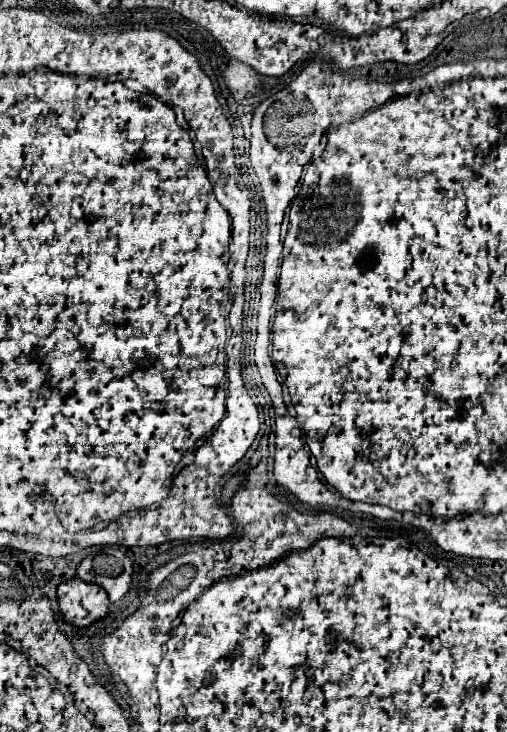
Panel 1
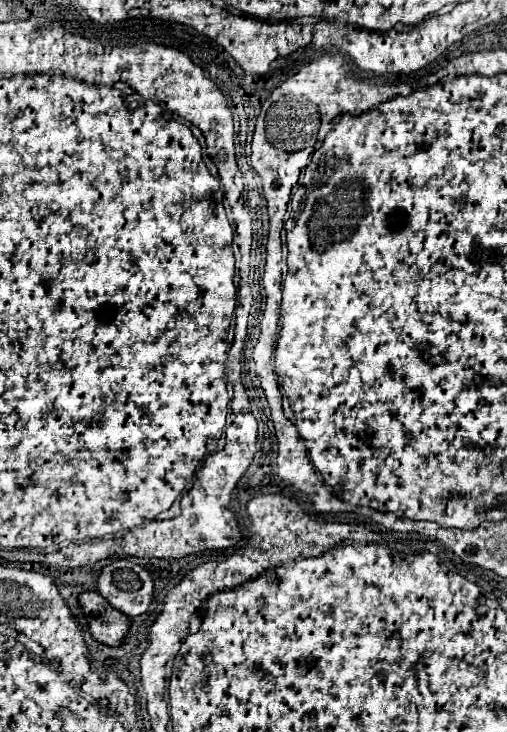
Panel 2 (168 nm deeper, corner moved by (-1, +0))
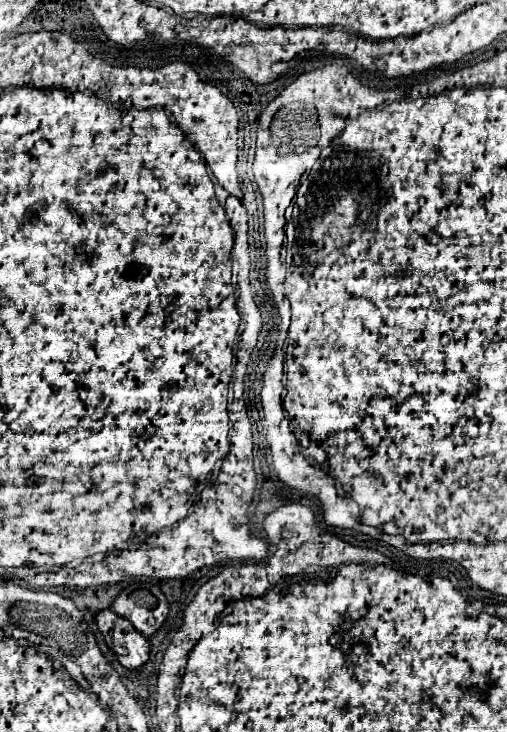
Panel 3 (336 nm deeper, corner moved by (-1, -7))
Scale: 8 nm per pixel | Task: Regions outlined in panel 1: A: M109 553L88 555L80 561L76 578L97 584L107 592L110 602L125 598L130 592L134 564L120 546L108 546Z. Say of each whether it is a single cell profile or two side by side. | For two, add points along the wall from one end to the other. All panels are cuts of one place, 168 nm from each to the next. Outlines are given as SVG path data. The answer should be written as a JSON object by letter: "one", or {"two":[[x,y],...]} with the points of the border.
{"A":"one"}

